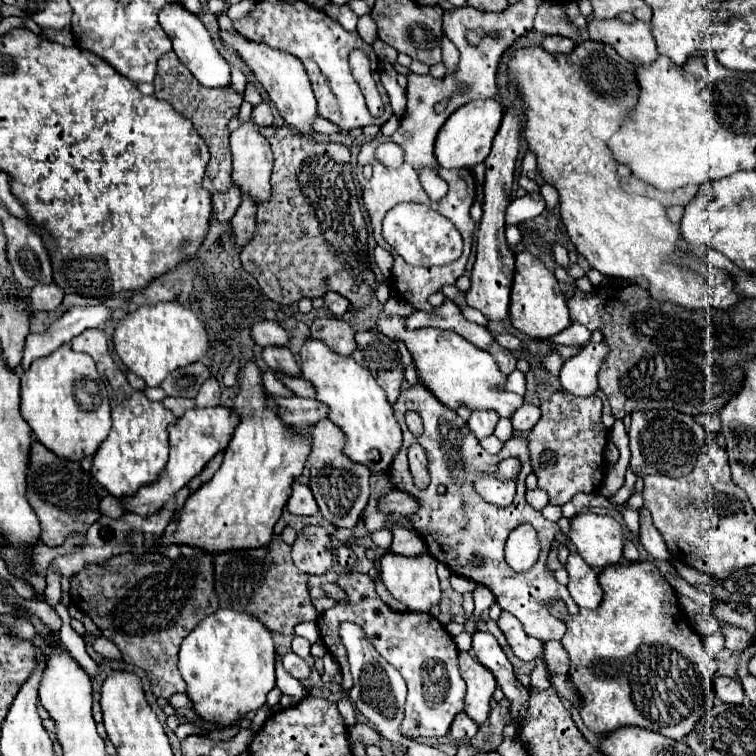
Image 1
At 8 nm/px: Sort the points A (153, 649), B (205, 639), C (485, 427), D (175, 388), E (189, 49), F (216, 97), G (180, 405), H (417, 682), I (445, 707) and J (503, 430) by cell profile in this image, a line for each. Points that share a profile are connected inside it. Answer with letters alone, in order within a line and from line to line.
A
B
C
D
E
F
G
H I
J

